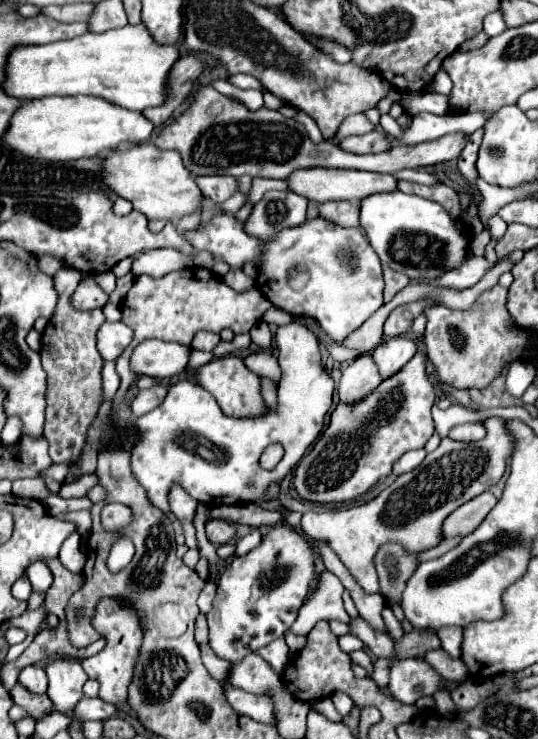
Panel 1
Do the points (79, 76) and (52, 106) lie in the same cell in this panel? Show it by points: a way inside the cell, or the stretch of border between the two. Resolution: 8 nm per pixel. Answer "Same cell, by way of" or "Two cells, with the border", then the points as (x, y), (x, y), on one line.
Two cells, with the border (22, 101), (48, 96), (88, 95), (108, 99), (108, 102), (117, 103), (118, 106), (127, 107), (128, 110), (143, 111)

